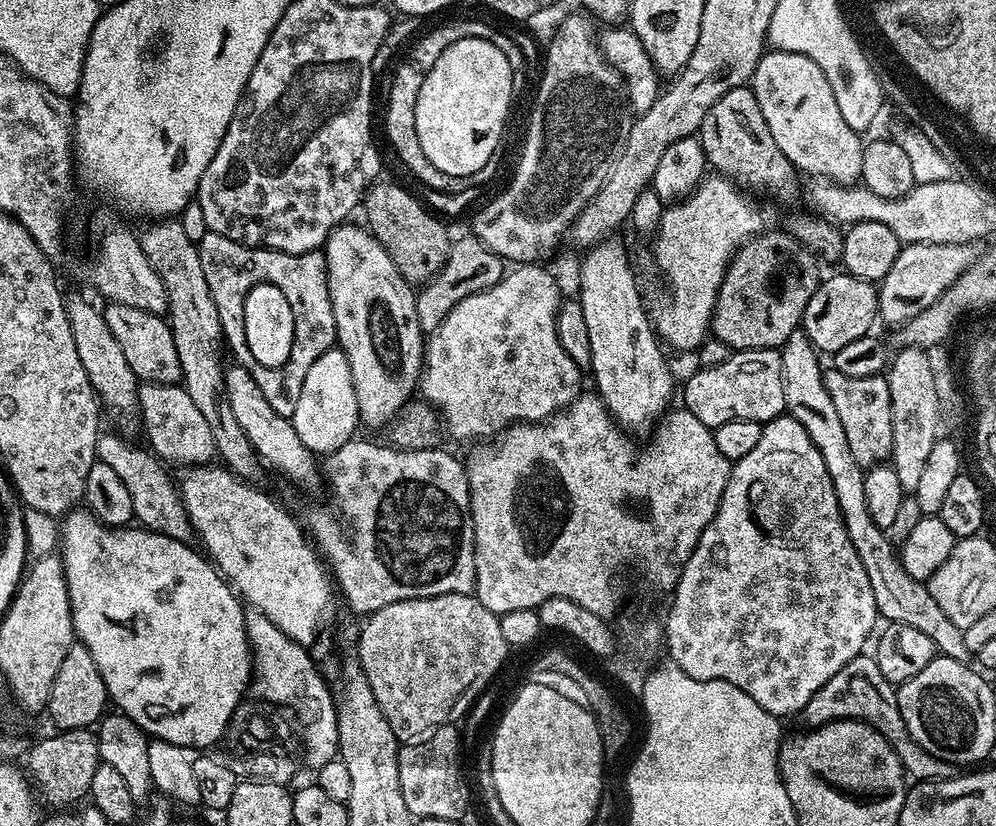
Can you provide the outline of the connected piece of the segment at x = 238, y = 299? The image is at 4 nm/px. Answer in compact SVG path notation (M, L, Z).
M209 232L202 241L200 262L222 328L244 323L244 300L256 284L284 284L283 288L288 288L288 280L276 280L276 276L272 276L269 282L266 280L268 272L284 272L284 276L288 276L288 252L274 252L271 248L248 248L216 232Z

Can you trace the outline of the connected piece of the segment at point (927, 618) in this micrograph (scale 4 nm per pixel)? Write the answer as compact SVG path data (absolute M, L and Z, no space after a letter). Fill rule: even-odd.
M866 538L860 540L861 550L860 556L864 563L868 565L868 577L870 578L870 590L876 599L876 611L882 614L883 619L888 622L904 622L912 616L920 608L920 617L918 623L922 630L926 630L926 634L930 634L936 641L936 647L941 653L955 660L967 661L970 653L964 634L961 628L954 626L954 622L950 622L950 618L946 618L946 614L942 614L942 610L938 606L935 595L931 591L923 592L921 585L914 578L910 578L910 574L904 569L904 563L900 560L899 555L895 551L891 552L884 544L875 544L872 540Z

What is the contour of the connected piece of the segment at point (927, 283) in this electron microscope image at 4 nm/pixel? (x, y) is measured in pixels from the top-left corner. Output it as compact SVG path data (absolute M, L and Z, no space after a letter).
M967 243L910 244L901 247L896 261L882 279L878 288L878 316L886 323L896 320L896 300L924 306L940 297L941 293L961 274L969 269L972 260L971 247Z

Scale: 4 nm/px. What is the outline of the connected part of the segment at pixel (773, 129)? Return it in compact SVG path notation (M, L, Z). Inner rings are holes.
M765 51L757 62L750 87L762 110L762 118L766 118L766 126L770 126L770 134L774 134L774 142L778 142L778 150L801 173L825 176L825 181L841 186L855 185L862 174L862 136L846 126L826 74L802 54L771 51Z

